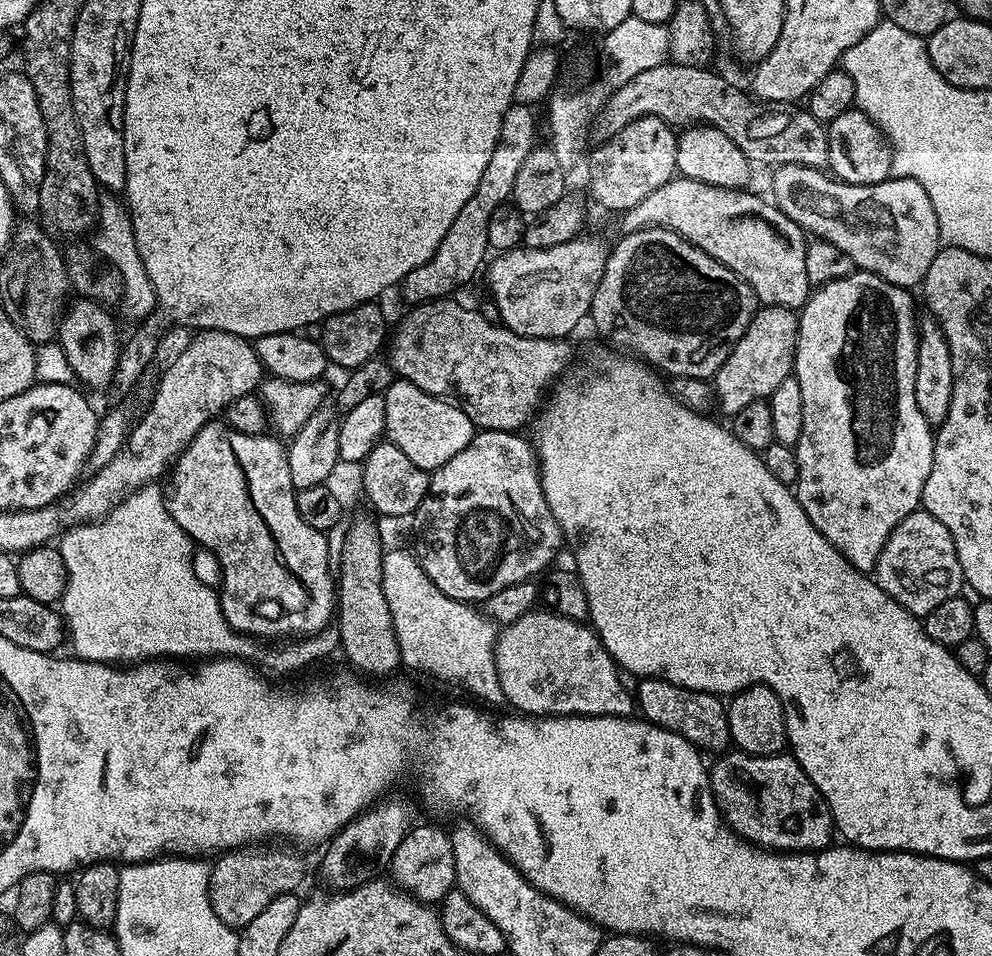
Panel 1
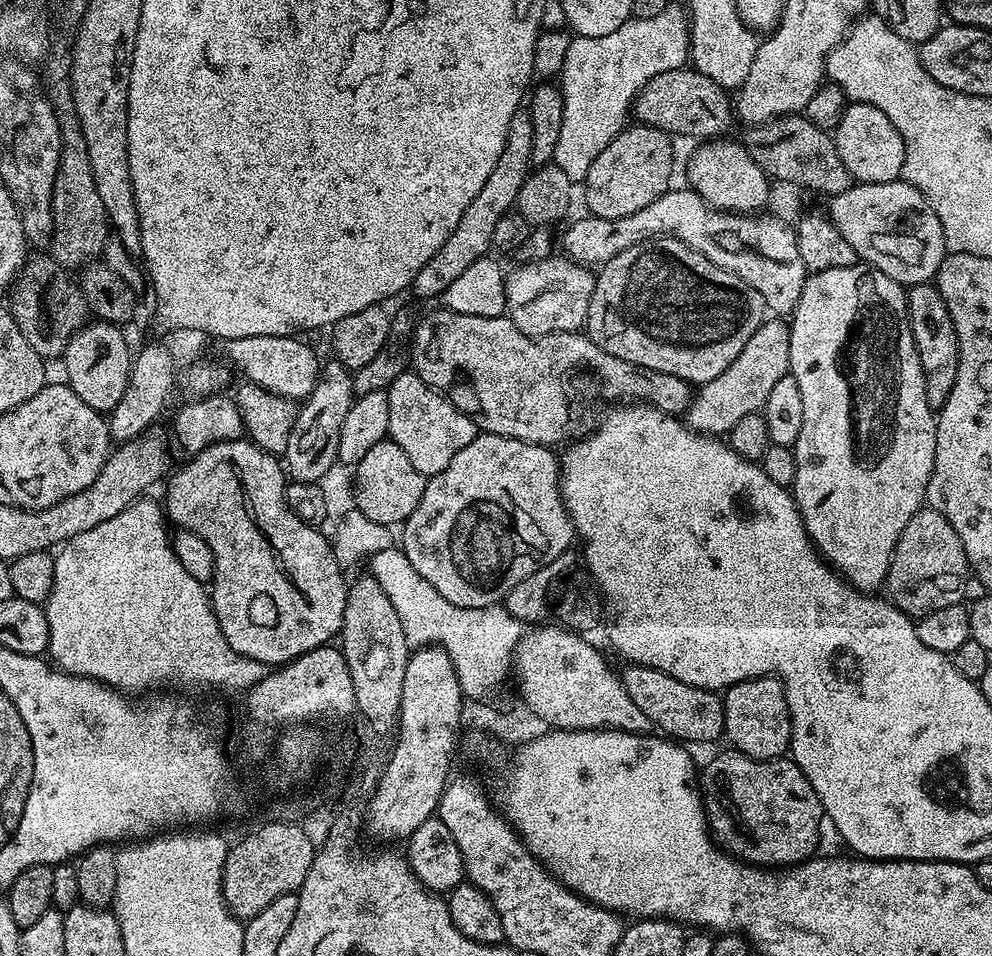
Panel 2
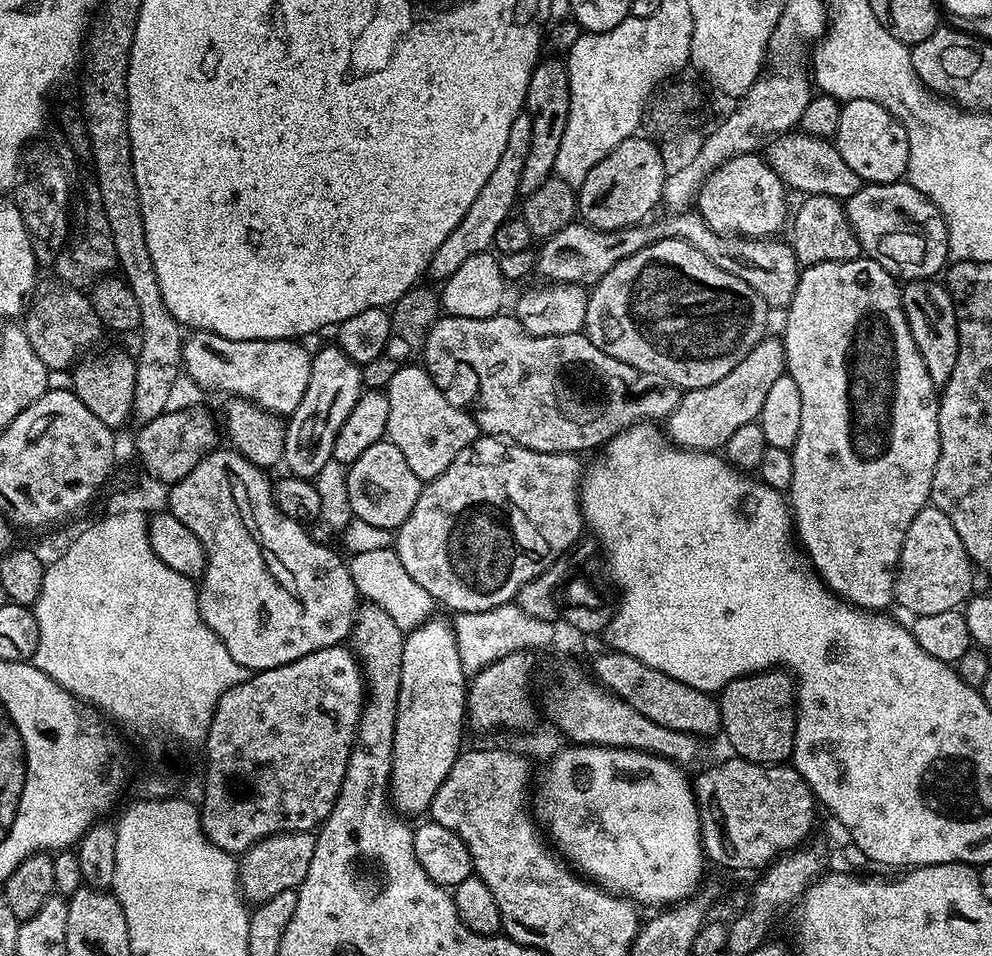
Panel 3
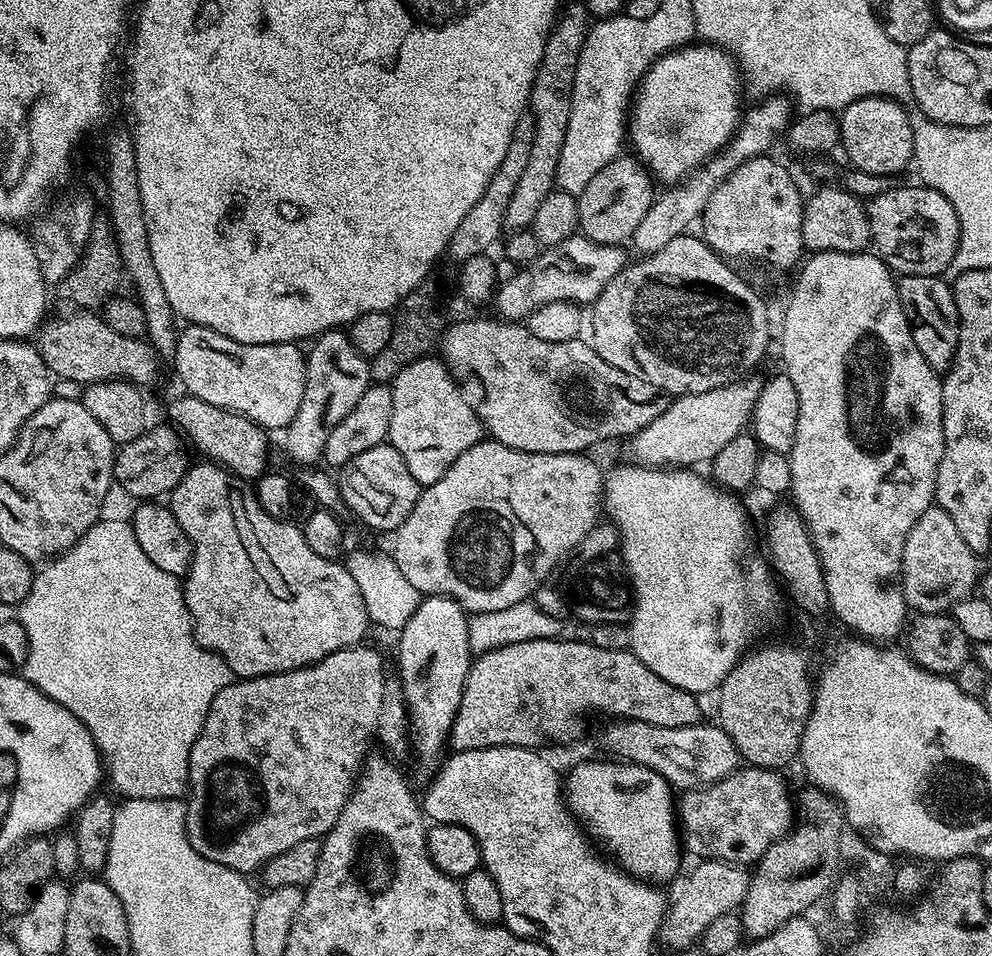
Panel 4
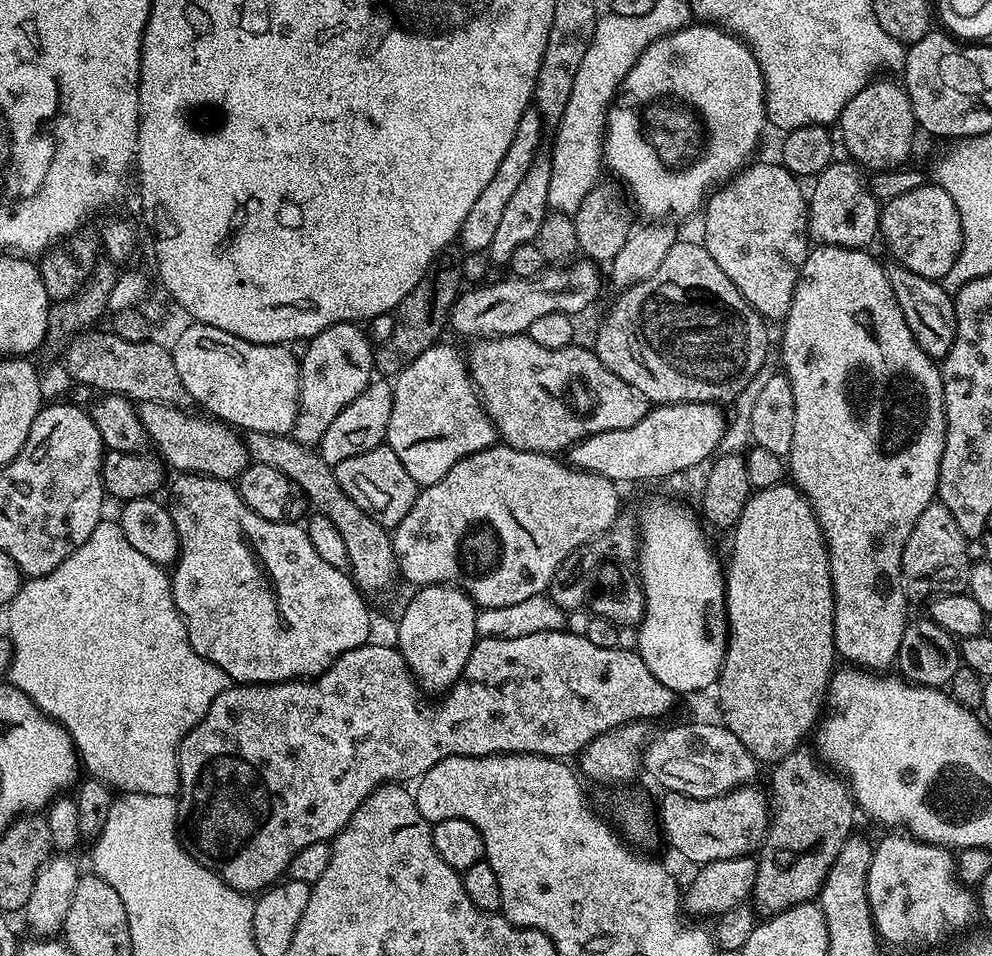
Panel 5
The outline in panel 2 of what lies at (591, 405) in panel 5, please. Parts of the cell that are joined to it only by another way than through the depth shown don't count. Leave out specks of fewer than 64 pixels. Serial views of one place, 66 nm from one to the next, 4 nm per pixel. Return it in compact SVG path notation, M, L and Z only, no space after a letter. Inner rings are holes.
M445 306L438 308L437 312L418 320L411 333L411 371L431 388L445 393L455 408L472 417L481 433L498 434L527 444L557 446L571 441L577 435L575 432L580 424L576 419L580 411L584 404L592 404L595 400L653 404L658 410L677 418L683 417L692 404L694 388L688 381L674 374L650 372L636 368L630 362L622 362L622 358L614 358L603 352L583 331L527 336L504 314L498 317L474 317L472 314L452 312Z

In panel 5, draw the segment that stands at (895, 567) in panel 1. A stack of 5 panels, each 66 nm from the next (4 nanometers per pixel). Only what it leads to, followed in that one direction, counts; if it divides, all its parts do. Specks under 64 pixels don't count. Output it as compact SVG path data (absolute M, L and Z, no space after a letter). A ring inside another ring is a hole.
M933 502L926 506L926 510L918 514L910 538L906 538L906 550L902 550L902 570L911 591L927 594L965 591L970 567L968 544L962 530L958 530L958 522L954 522L954 514L950 514L945 504Z

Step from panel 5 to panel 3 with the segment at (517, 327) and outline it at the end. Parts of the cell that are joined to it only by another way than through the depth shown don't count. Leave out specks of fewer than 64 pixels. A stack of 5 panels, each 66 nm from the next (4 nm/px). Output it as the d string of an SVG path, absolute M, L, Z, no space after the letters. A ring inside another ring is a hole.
M685 210L665 215L661 224L645 223L635 228L619 228L618 230L598 230L583 222L573 222L564 229L549 236L538 248L536 272L544 275L543 279L557 284L596 284L622 258L630 258L638 250L654 240L675 238L693 244L706 258L710 258L722 270L742 278L746 286L750 286L763 298L769 309L787 309L794 298L794 290L800 281L802 266L797 262L791 243L780 241L780 238L753 238L751 236L730 236L716 232L704 221L695 210Z

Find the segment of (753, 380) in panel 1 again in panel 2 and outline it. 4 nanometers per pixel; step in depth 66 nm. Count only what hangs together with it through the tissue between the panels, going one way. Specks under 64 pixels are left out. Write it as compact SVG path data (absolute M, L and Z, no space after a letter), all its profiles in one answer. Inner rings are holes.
M768 318L754 330L750 342L742 346L742 354L718 374L710 382L699 385L693 395L692 404L686 413L686 423L695 432L706 436L723 437L734 425L746 418L746 414L754 414L763 409L766 397L783 376L789 375L790 362L790 327L783 319Z

